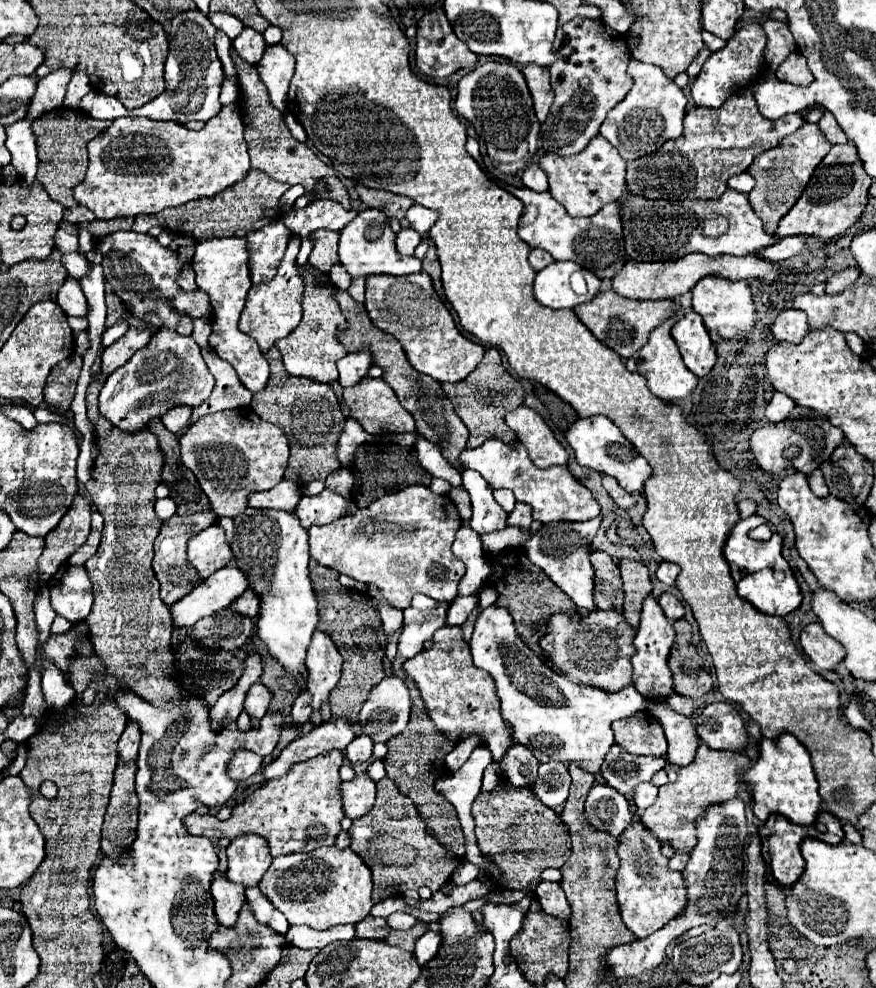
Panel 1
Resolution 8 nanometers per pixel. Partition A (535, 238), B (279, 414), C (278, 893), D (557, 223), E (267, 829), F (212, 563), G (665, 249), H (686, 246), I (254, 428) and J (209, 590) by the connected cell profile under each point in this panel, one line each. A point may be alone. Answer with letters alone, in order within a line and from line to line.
A D
B
C
E
F
G H
I
J

